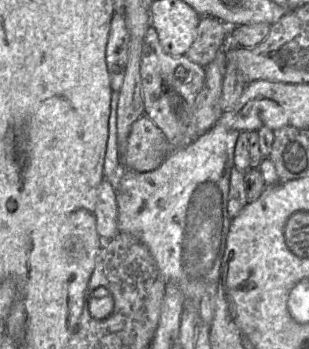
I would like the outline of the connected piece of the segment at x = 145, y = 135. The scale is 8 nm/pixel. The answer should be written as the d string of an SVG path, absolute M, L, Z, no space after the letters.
M143 114L131 126L120 163L125 169L149 172L158 168L169 153L169 142L161 130Z

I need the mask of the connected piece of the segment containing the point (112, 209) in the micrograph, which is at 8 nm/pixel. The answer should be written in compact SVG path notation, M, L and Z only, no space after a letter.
M103 178L99 186L95 217L97 232L103 241L109 241L120 233L115 188L107 178Z

